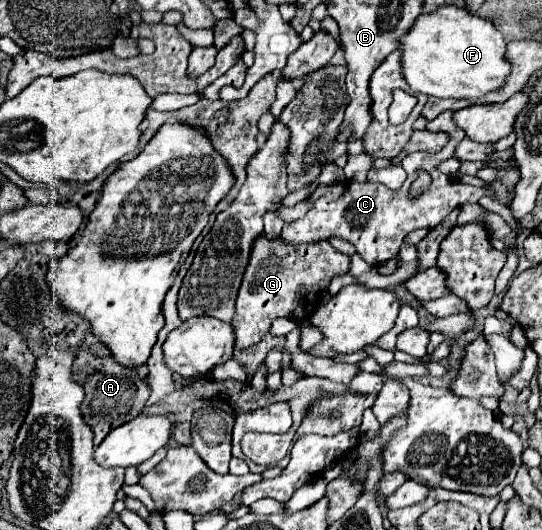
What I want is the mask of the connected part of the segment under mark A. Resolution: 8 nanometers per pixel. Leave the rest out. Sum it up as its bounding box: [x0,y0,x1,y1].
[73,350,149,444]

